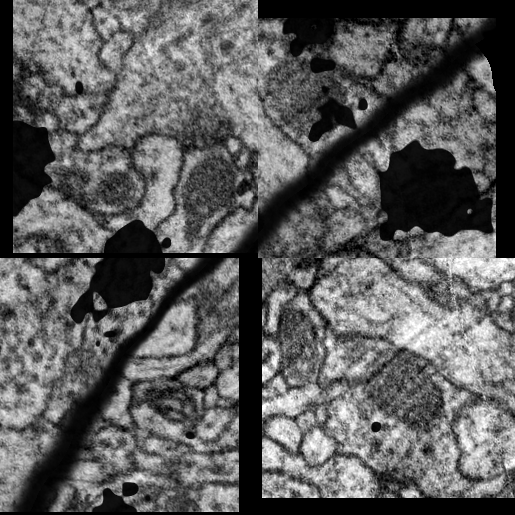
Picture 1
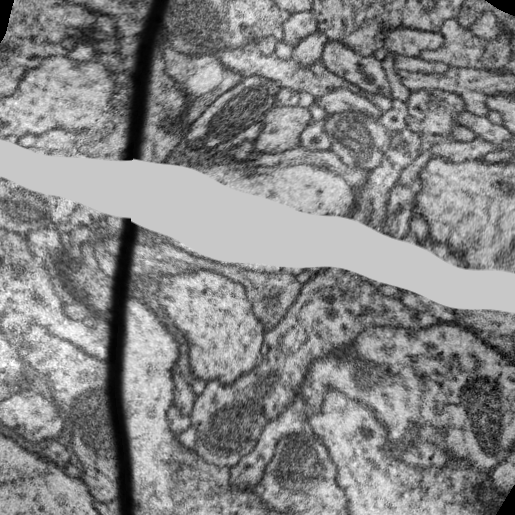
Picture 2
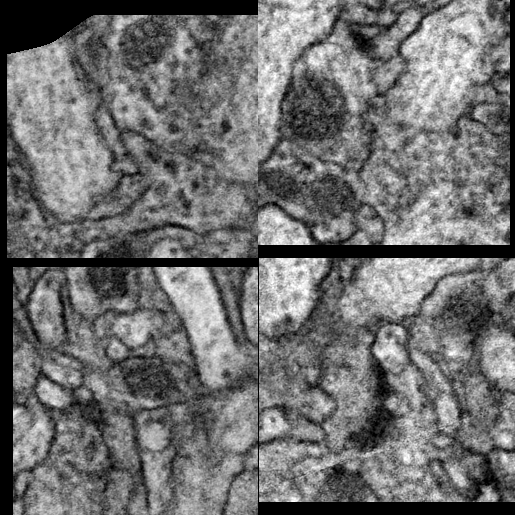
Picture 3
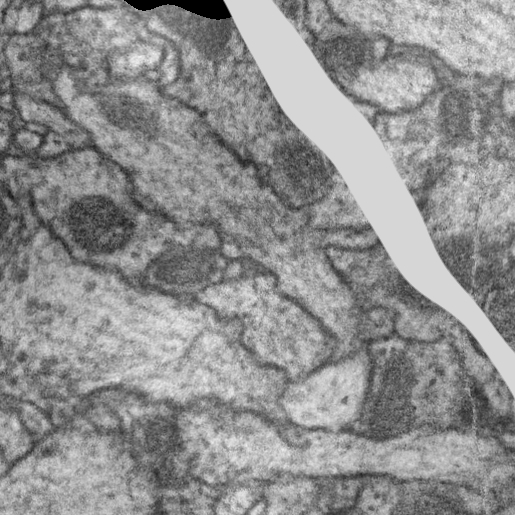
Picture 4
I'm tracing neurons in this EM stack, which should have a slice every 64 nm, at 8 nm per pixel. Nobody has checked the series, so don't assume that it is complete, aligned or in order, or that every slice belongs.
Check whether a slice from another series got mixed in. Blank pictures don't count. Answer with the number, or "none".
none

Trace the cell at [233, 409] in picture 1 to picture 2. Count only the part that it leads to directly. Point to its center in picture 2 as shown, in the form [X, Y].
[340, 99]

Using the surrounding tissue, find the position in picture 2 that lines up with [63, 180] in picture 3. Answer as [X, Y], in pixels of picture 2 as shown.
[453, 172]

